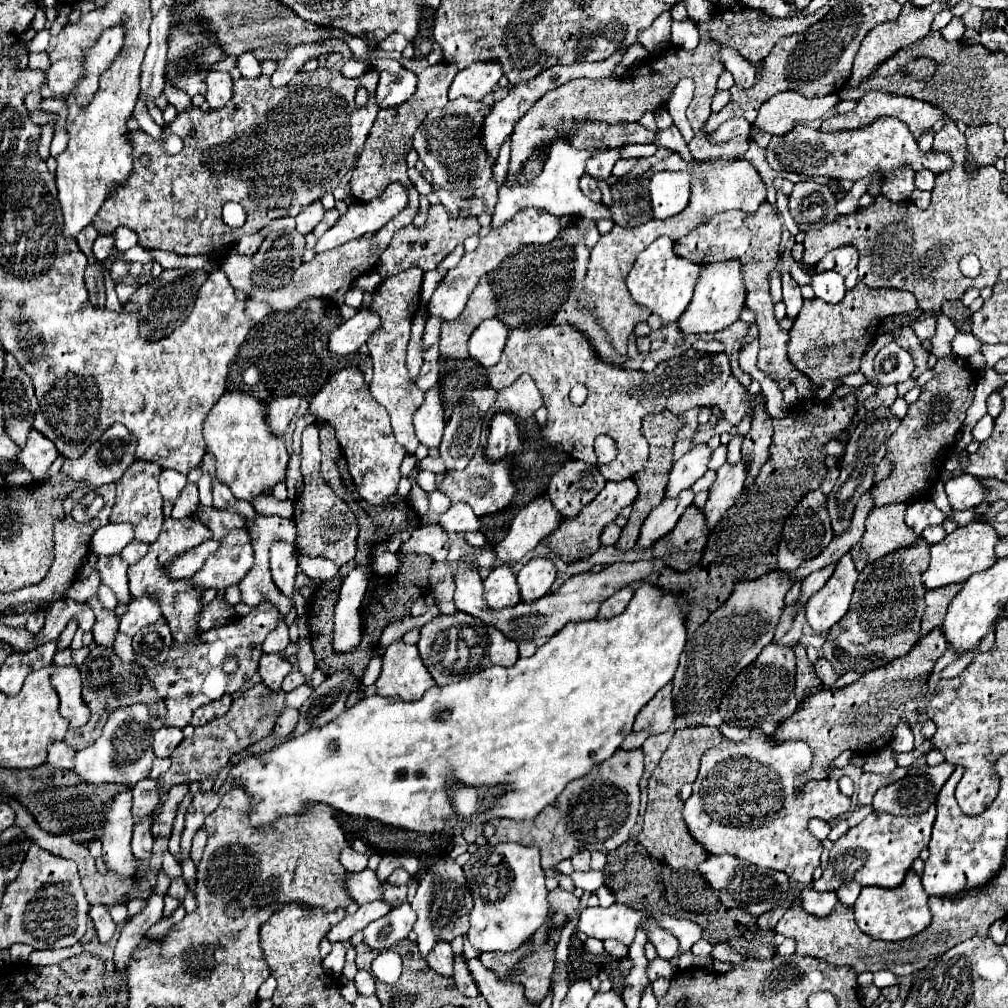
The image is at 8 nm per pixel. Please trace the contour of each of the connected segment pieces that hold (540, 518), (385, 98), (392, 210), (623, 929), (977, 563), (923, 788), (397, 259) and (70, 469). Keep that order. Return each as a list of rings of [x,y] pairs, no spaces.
[[[539,496],[537,500],[529,502],[525,510],[521,510],[511,528],[507,540],[499,542],[495,546],[495,554],[503,562],[519,562],[527,552],[531,552],[543,538],[547,538],[551,532],[559,528],[563,522],[563,516],[559,510],[551,504],[549,496]]]
[[[379,58],[373,60],[373,68],[379,70],[379,86],[375,100],[381,108],[391,108],[403,104],[417,86],[417,76],[409,70],[405,70],[397,60],[391,58]]]
[[[393,182],[383,196],[367,202],[367,204],[353,204],[349,206],[347,214],[337,220],[337,224],[327,230],[317,246],[315,252],[327,252],[337,246],[343,246],[349,240],[361,238],[369,232],[381,230],[391,218],[395,218],[407,206],[407,188],[399,182]]]
[[[613,904],[609,908],[585,908],[579,916],[576,931],[599,940],[615,938],[629,946],[643,918],[645,916],[641,912],[631,912],[623,904]]]
[[[973,522],[967,526],[959,526],[955,532],[947,534],[943,542],[931,546],[929,568],[923,572],[923,584],[927,590],[941,588],[953,582],[965,582],[971,574],[983,572],[995,564],[995,542],[999,534],[993,530],[989,522]]]
[[[943,762],[939,766],[917,766],[911,768],[905,778],[883,786],[873,796],[873,808],[893,816],[913,816],[935,804],[935,798],[955,766]]]
[[[431,206],[429,208],[429,218],[427,224],[423,228],[415,228],[415,226],[405,226],[403,230],[399,230],[399,234],[395,234],[395,238],[391,240],[391,246],[387,246],[387,250],[381,254],[375,270],[387,278],[387,276],[395,276],[407,268],[421,268],[423,272],[435,270],[439,266],[439,262],[451,254],[455,250],[455,246],[463,244],[467,236],[473,236],[479,232],[479,222],[475,216],[467,216],[467,218],[455,218],[451,216],[443,206]]]
[[[113,424],[103,432],[103,436],[95,444],[87,448],[87,454],[83,454],[83,458],[79,458],[77,462],[65,460],[61,472],[75,482],[87,482],[93,488],[109,482],[117,482],[125,474],[125,470],[135,462],[135,448],[137,448],[137,438],[123,424]]]

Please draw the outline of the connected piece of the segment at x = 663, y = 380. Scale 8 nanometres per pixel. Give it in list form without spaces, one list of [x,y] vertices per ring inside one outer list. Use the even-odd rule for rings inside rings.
[[[569,324],[511,330],[499,364],[489,368],[487,374],[493,388],[505,388],[521,374],[529,374],[539,386],[549,410],[547,422],[541,428],[543,442],[549,446],[561,446],[565,454],[597,466],[605,480],[615,482],[631,478],[647,462],[649,446],[645,446],[645,438],[641,434],[641,420],[647,414],[663,410],[681,414],[689,408],[713,406],[725,414],[729,424],[737,426],[741,418],[753,412],[757,406],[757,400],[751,400],[753,396],[745,392],[745,388],[733,376],[727,354],[705,354],[689,348],[681,356],[657,364],[653,372],[625,370],[601,360],[587,336]],[[575,384],[587,386],[587,400],[581,406],[575,406],[569,400],[569,390]],[[597,434],[609,434],[617,442],[619,454],[609,464],[597,462],[593,452],[593,440]]]

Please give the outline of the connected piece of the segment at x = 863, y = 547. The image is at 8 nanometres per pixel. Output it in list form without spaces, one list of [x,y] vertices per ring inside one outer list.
[[[895,502],[869,512],[863,538],[849,550],[859,572],[865,564],[883,558],[883,554],[917,540],[917,534],[905,524],[905,510],[903,502]]]

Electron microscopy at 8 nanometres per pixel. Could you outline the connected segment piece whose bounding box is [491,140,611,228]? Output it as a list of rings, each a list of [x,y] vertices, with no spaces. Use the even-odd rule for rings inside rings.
[[[555,140],[553,146],[549,148],[549,158],[545,162],[543,172],[539,174],[539,178],[535,178],[535,182],[531,182],[531,186],[521,186],[521,184],[513,184],[513,186],[501,186],[499,188],[499,200],[495,206],[495,214],[493,214],[493,222],[491,226],[497,228],[503,222],[511,220],[515,212],[523,210],[523,208],[543,208],[555,216],[567,216],[567,214],[579,214],[583,218],[611,218],[611,210],[607,206],[599,206],[597,202],[591,202],[589,198],[585,198],[585,194],[579,190],[579,178],[583,176],[583,168],[587,164],[587,160],[591,156],[595,156],[601,150],[575,150],[573,146],[569,146],[567,142],[559,142]]]

